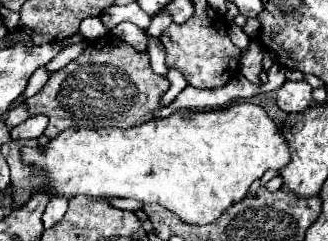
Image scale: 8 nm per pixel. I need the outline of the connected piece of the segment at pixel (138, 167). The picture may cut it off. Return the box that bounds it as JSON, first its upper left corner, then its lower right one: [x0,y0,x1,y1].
[22,103,290,225]

